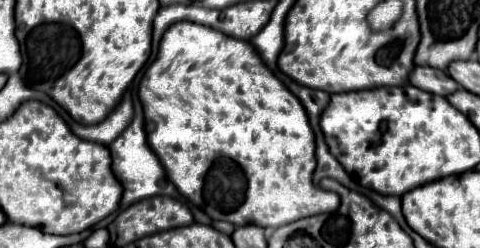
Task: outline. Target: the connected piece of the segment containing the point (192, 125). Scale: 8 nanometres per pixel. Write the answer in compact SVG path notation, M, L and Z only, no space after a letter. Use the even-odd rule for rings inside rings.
M189 21L173 23L161 37L157 59L143 73L139 101L145 113L147 141L165 167L167 177L187 201L203 209L211 219L223 219L237 227L253 223L257 227L275 229L303 217L333 213L339 207L339 197L333 191L323 191L311 181L315 171L315 137L303 105L263 65L249 43L239 43L239 39L225 37L219 31ZM219 157L233 159L243 169L247 181L243 201L231 211L205 207L203 201L205 175Z

